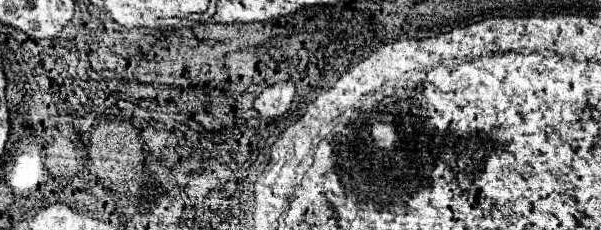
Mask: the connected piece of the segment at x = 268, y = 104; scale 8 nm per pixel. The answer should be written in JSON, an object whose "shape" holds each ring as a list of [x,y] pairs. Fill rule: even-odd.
{"shape":[[[277,82],[275,86],[263,90],[263,94],[255,100],[255,110],[263,118],[279,118],[283,116],[295,96],[295,86],[291,82]]]}

